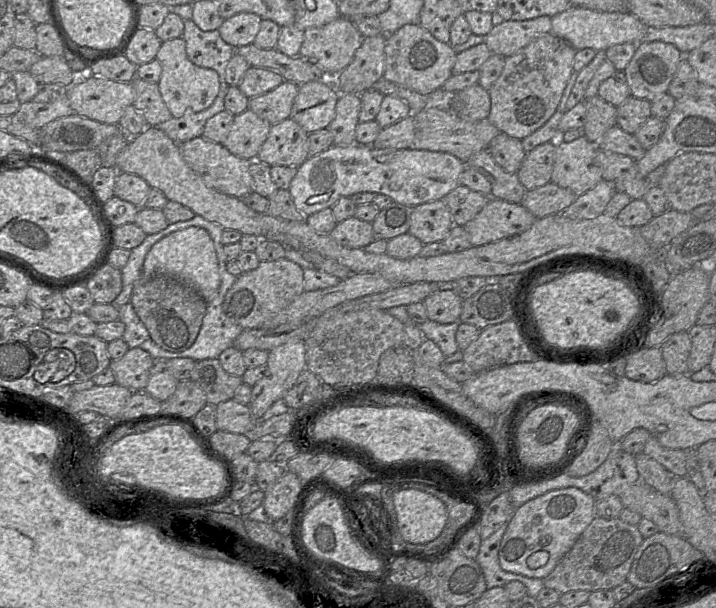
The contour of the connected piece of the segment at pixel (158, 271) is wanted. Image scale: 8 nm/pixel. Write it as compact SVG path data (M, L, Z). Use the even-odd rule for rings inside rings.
M190 226L172 232L154 243L144 258L142 277L156 276L174 278L196 290L207 303L213 300L221 281L217 255L209 233L202 227Z

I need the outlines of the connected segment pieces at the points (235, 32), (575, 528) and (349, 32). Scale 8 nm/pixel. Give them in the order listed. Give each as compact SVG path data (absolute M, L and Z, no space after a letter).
M239 13L226 20L218 29L224 42L237 49L254 43L262 18L253 13Z
M576 487L550 490L517 509L508 522L499 548L499 563L504 571L543 579L573 547L595 518L595 498Z
M340 16L326 25L304 30L299 56L334 80L352 61L363 39L354 23Z

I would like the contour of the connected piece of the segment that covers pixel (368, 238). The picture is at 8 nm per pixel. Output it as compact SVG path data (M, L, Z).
M354 216L337 223L328 235L340 245L348 248L363 249L374 240L372 223Z

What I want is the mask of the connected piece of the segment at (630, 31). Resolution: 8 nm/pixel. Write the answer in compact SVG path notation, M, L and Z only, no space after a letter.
M573 5L551 17L551 32L567 41L576 50L592 48L595 51L606 51L615 44L626 42L638 44L643 41L647 28L629 11L603 12Z

